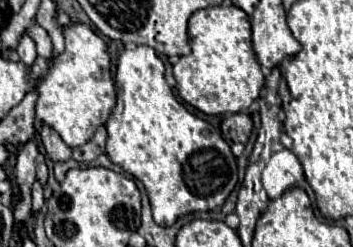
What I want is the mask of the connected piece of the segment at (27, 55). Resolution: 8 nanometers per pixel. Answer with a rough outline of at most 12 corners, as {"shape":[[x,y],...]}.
{"shape":[[29,33],[21,37],[17,47],[21,61],[31,67],[37,59],[37,45]]}

